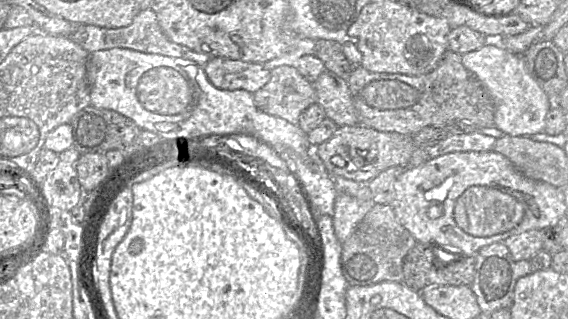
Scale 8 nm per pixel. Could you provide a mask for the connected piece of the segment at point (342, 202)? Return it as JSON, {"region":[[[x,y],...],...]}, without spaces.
{"region":[[[338,193],[332,216],[334,232],[342,244],[370,210],[373,202],[361,201],[345,193]]]}

